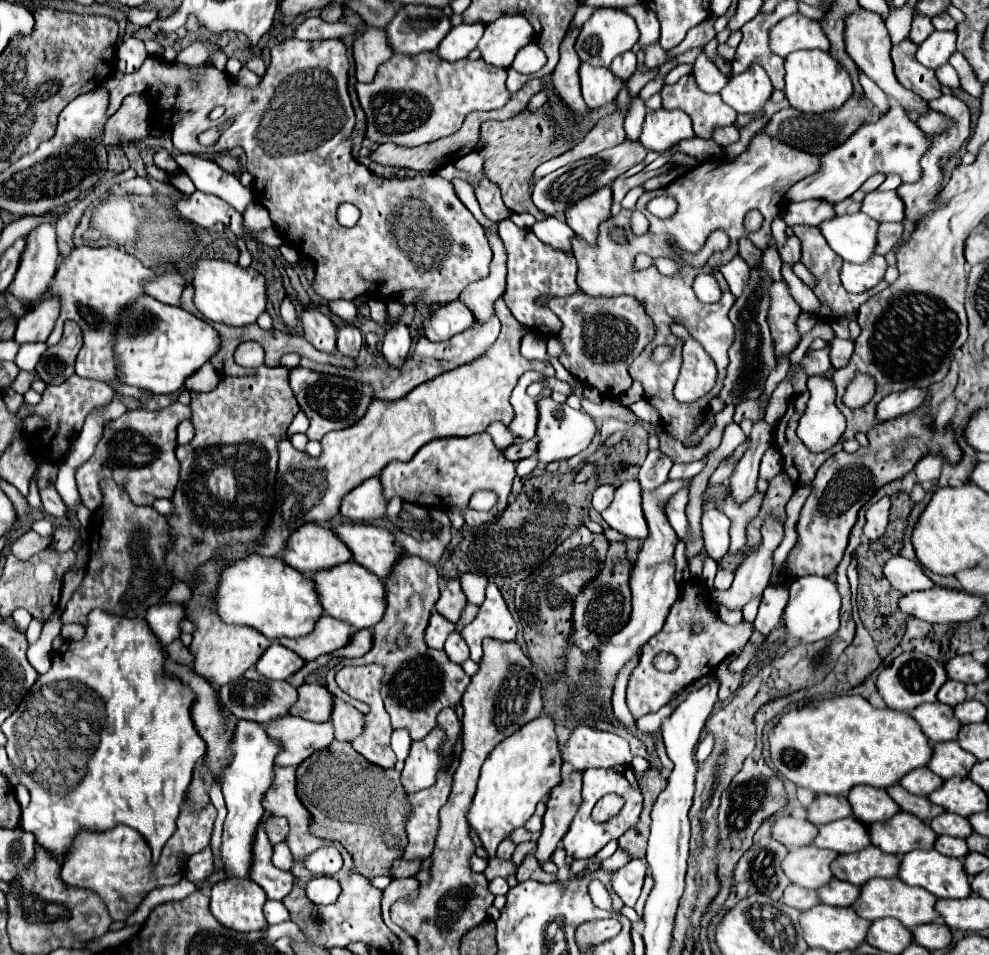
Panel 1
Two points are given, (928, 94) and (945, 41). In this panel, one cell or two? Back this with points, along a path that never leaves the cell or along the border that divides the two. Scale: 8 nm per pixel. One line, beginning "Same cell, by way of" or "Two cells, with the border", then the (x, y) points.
Two cells, with the border (918, 45), (918, 50), (916, 53), (917, 60), (921, 64), (923, 64), (924, 67), (932, 68), (932, 71), (936, 71)

